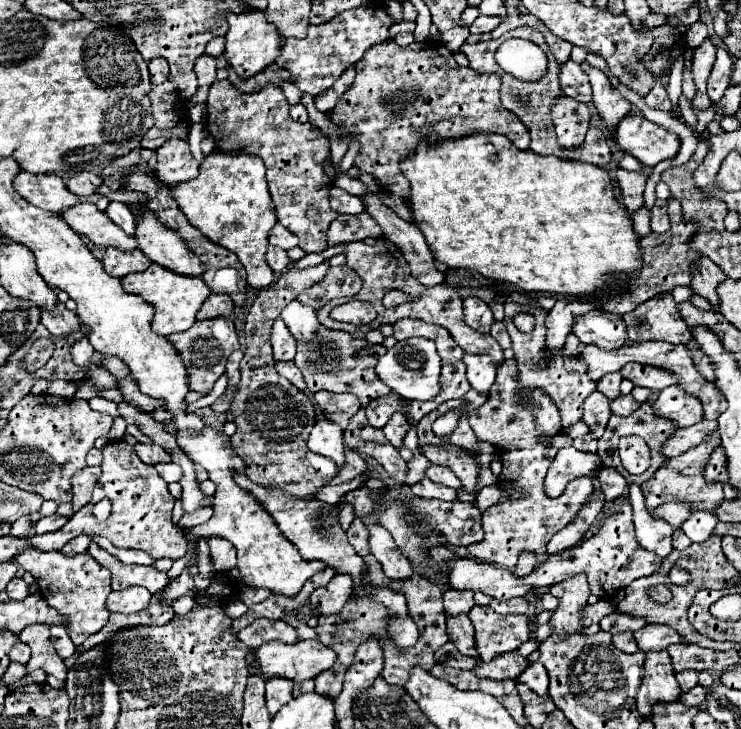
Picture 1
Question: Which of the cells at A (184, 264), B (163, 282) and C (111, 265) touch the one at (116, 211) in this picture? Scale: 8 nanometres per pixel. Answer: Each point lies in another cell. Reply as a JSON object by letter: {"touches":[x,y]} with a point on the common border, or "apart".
{"A":{"touches":[135,226]},"B":"apart","C":"apart"}

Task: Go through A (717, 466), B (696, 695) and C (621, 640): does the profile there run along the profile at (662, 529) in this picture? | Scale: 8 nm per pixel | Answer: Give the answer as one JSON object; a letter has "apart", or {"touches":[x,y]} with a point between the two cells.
{"A":"apart","B":"apart","C":"apart"}

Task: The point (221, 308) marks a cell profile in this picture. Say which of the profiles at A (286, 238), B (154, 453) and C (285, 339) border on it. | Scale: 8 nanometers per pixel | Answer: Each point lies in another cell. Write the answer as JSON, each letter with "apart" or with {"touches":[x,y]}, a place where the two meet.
{"A":"apart","B":"apart","C":"apart"}

